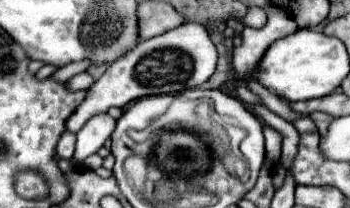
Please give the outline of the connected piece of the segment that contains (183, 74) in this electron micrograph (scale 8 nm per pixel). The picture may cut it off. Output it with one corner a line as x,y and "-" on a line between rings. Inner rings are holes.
185,23
157,37
151,37
139,43
139,47
133,47
123,57
119,57
99,77
99,81
91,85
91,91
85,97
85,101
69,117
67,131
77,133
91,115
105,113
109,107
125,107
127,103
147,95
177,93
183,89
199,87
213,75
215,65
217,65
217,49
201,23

